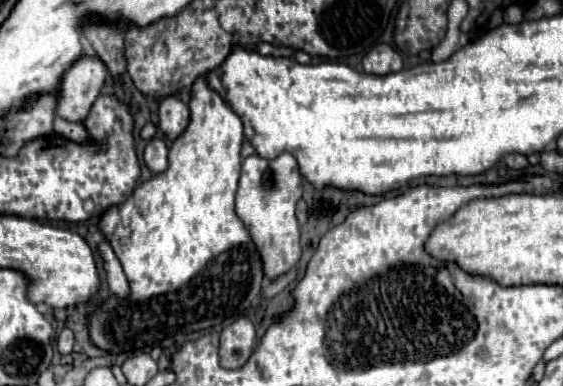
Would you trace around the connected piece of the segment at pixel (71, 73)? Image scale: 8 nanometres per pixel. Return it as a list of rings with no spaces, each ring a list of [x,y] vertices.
[[[81,55],[61,77],[57,117],[83,121],[107,79],[107,65],[99,57]]]

